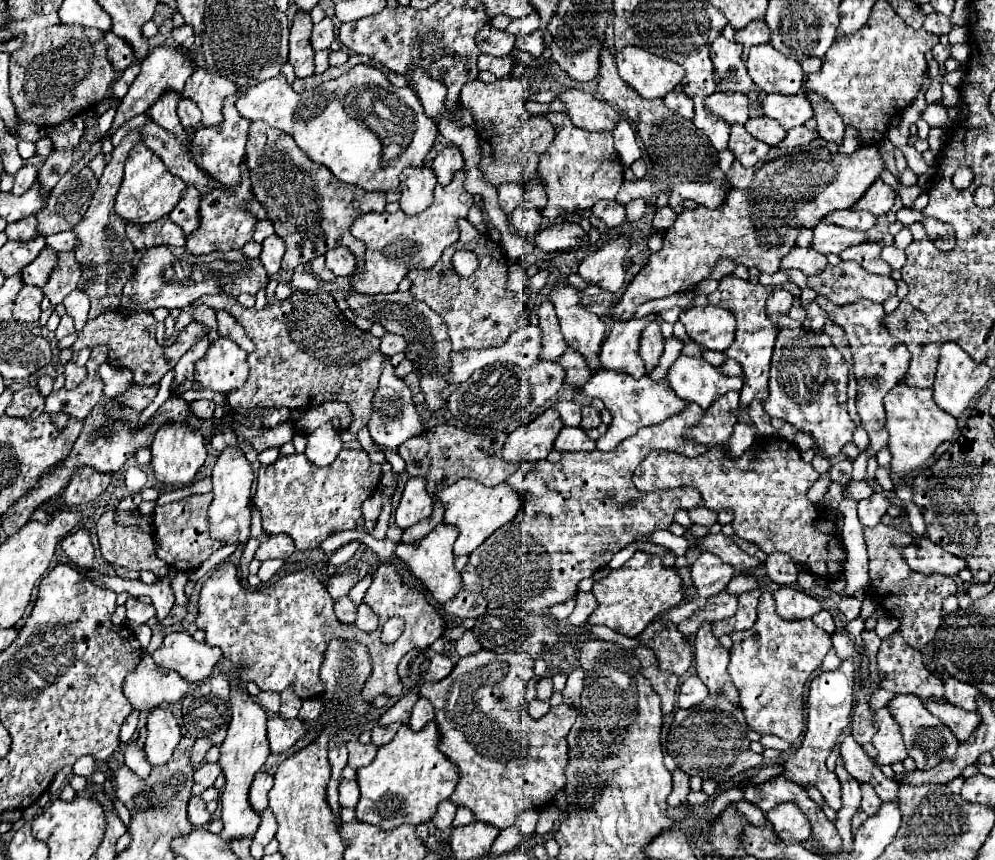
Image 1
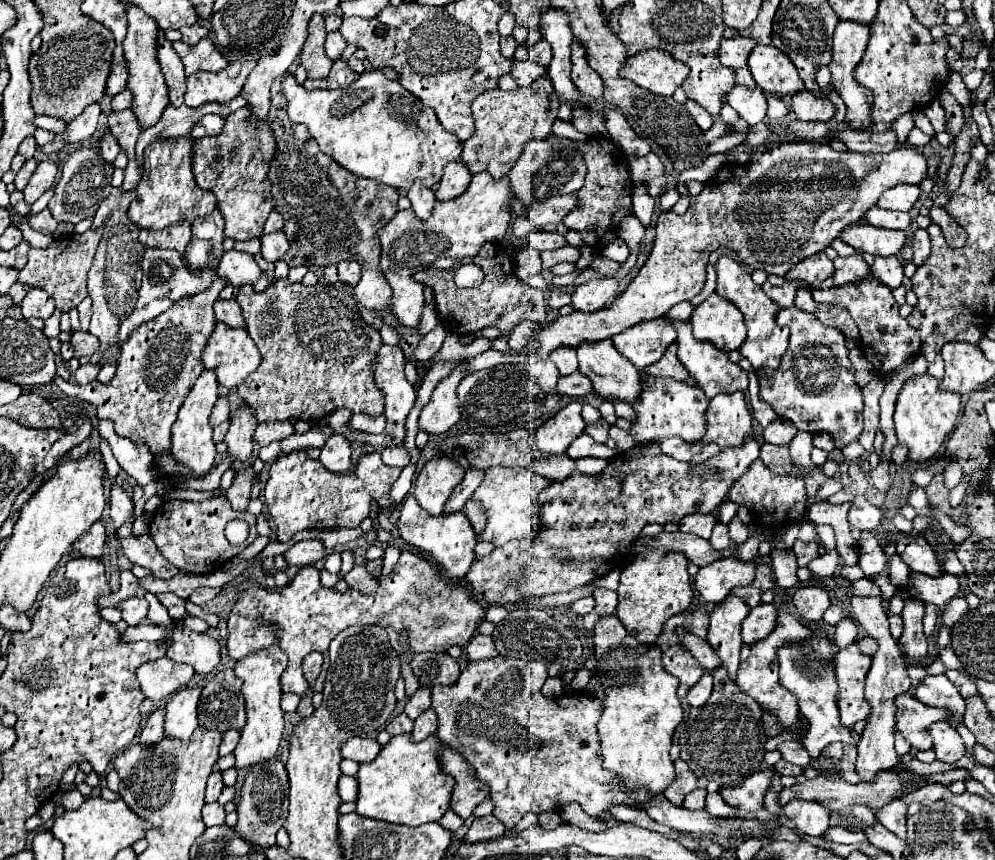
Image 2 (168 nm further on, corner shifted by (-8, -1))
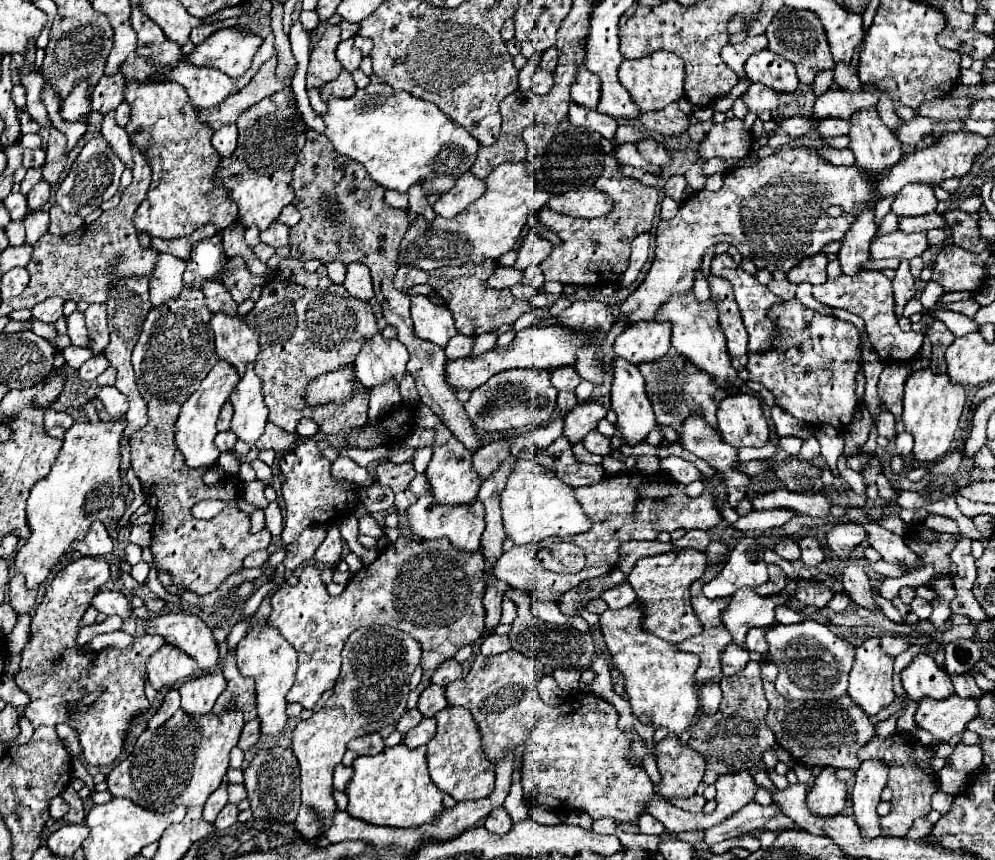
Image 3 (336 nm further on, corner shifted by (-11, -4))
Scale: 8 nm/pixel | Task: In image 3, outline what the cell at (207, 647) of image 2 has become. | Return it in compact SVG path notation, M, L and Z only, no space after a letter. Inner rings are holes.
M154 615L144 621L144 631L150 635L162 635L166 643L194 657L200 669L214 669L218 665L218 645L212 629L196 615Z

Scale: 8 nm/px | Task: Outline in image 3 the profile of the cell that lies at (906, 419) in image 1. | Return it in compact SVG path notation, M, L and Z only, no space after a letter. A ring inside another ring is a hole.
M926 367L926 369L914 371L906 379L902 419L904 419L906 431L914 437L914 457L918 461L932 463L950 451L964 403L966 403L964 387L950 383L946 373L938 375L930 367Z

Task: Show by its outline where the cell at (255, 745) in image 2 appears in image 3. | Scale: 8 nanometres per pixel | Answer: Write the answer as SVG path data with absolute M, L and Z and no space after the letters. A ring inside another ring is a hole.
M266 619L256 621L246 637L238 643L236 649L238 669L242 675L252 675L256 679L256 697L258 697L258 717L262 721L262 735L276 735L284 729L286 717L286 693L294 685L296 675L296 651L294 647L272 627L266 625Z

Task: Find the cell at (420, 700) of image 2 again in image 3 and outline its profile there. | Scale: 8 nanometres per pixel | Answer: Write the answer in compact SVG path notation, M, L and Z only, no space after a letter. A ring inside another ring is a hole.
M428 685L424 689L424 693L420 695L418 711L424 717L434 717L438 711L442 711L446 707L448 707L448 701L444 697L444 687L440 687L440 685Z

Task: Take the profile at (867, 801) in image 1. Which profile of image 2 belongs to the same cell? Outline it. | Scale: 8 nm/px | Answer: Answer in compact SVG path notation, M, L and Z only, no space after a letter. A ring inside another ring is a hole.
M889 802L887 806L877 810L879 822L891 830L897 838L905 838L905 820L907 820L907 806L901 802Z

